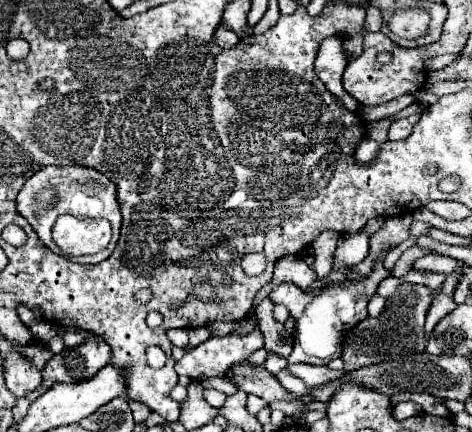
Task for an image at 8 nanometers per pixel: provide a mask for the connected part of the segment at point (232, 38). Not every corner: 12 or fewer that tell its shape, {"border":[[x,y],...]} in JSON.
{"border":[[220,25],[214,33],[214,41],[230,49],[238,43],[238,35]]}

